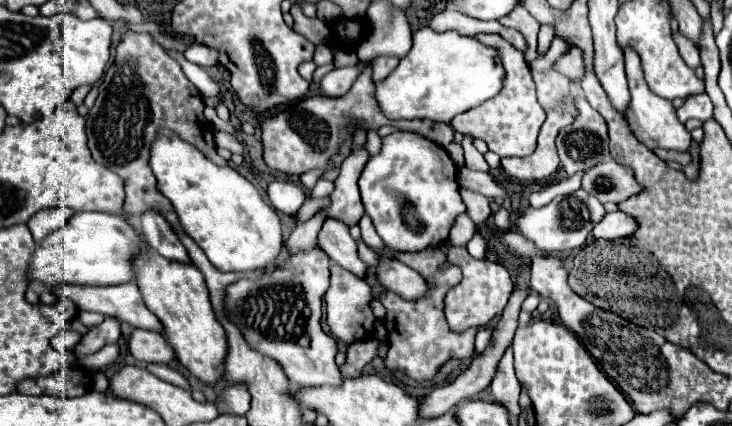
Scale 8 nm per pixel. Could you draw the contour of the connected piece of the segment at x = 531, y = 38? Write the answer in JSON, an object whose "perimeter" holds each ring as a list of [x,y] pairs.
{"perimeter":[[[516,7],[508,17],[502,17],[500,23],[506,25],[506,27],[518,29],[518,31],[526,37],[526,41],[528,41],[526,61],[532,63],[532,61],[538,57],[538,55],[536,55],[536,35],[538,35],[538,31],[540,31],[540,23],[538,23],[528,11],[524,11],[524,7]]]}

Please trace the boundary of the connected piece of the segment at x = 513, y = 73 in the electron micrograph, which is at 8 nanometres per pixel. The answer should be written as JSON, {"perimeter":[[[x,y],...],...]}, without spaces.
{"perimeter":[[[476,35],[476,39],[500,49],[502,63],[506,69],[504,89],[500,95],[482,103],[480,107],[456,115],[452,119],[452,127],[454,127],[454,131],[458,131],[462,135],[472,135],[474,139],[484,139],[488,149],[494,151],[498,157],[526,157],[536,149],[536,135],[540,131],[540,125],[546,119],[546,113],[542,111],[542,107],[536,99],[536,87],[532,81],[530,67],[524,61],[524,55],[518,49],[514,49],[508,41],[504,41],[500,35]]]}

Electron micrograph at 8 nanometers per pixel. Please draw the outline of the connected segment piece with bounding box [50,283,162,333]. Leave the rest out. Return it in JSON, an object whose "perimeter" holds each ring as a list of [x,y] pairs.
{"perimeter":[[[122,283],[122,285],[110,285],[110,287],[84,287],[84,285],[64,285],[64,287],[50,287],[52,293],[62,295],[66,299],[72,299],[80,311],[96,311],[102,315],[116,317],[120,321],[126,321],[134,327],[140,329],[150,329],[150,331],[162,331],[162,325],[154,313],[148,311],[148,307],[142,301],[142,295],[138,291],[136,283]]]}

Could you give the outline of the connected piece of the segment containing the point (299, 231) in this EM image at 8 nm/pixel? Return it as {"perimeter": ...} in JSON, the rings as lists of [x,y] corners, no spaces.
{"perimeter":[[[320,211],[312,219],[308,219],[304,225],[300,223],[296,227],[296,231],[290,235],[290,239],[286,241],[286,251],[292,255],[296,251],[312,249],[316,245],[316,235],[318,235],[318,231],[320,231],[320,227],[324,223],[324,217],[326,215],[322,215],[322,211]]]}

